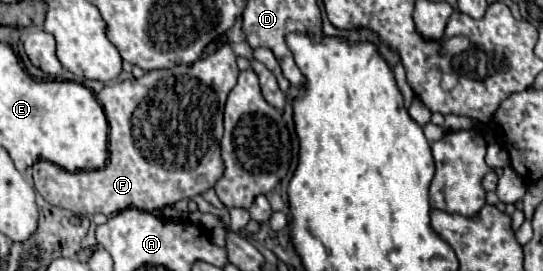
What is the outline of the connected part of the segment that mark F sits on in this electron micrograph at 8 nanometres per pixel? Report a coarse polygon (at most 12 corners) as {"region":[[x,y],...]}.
{"region":[[230,45],[106,85],[106,165],[36,161],[48,203],[154,211],[224,175]]}

